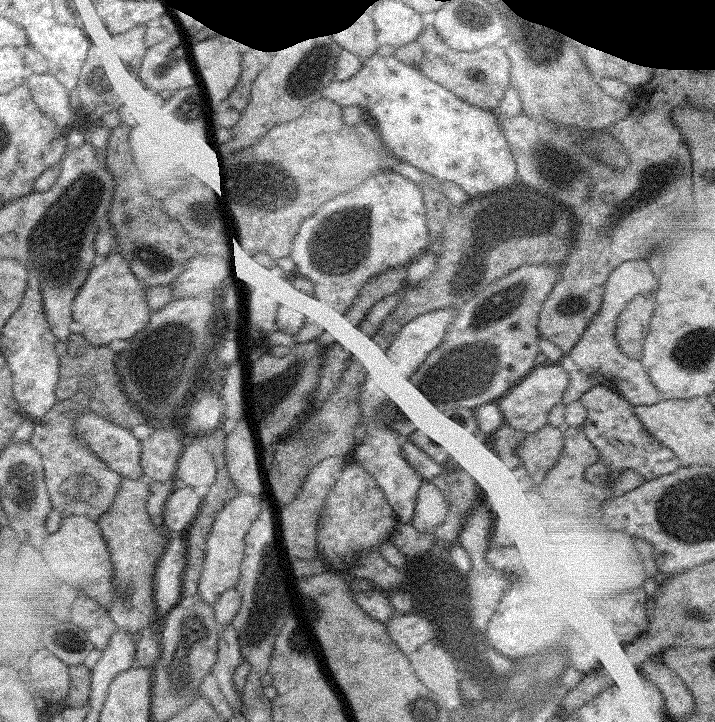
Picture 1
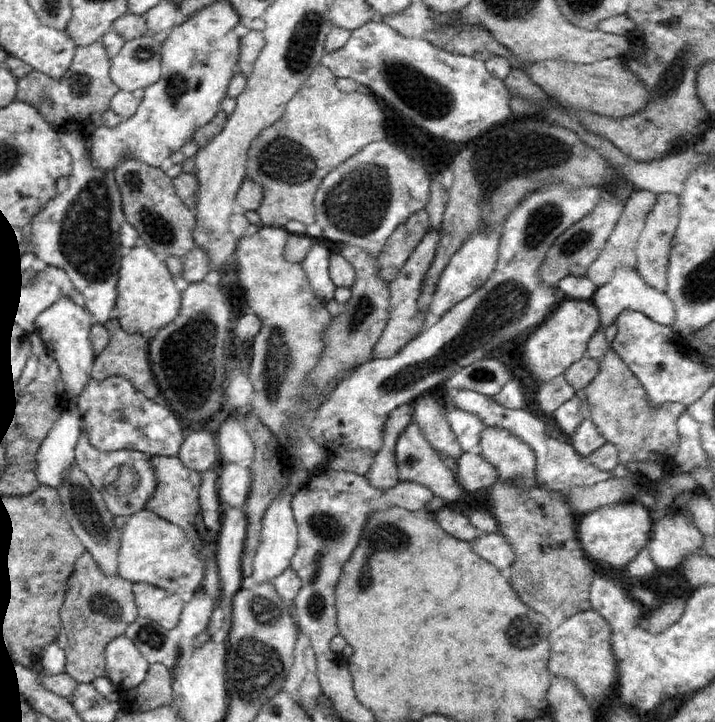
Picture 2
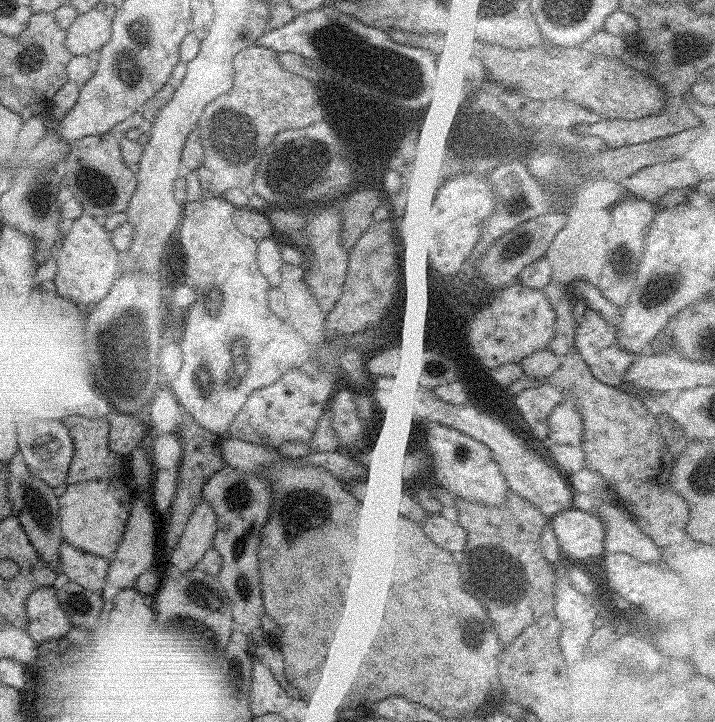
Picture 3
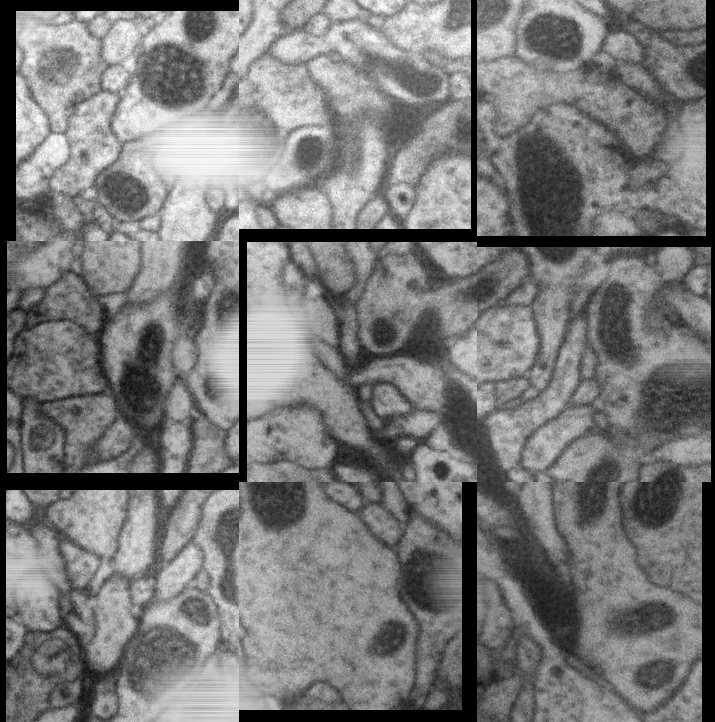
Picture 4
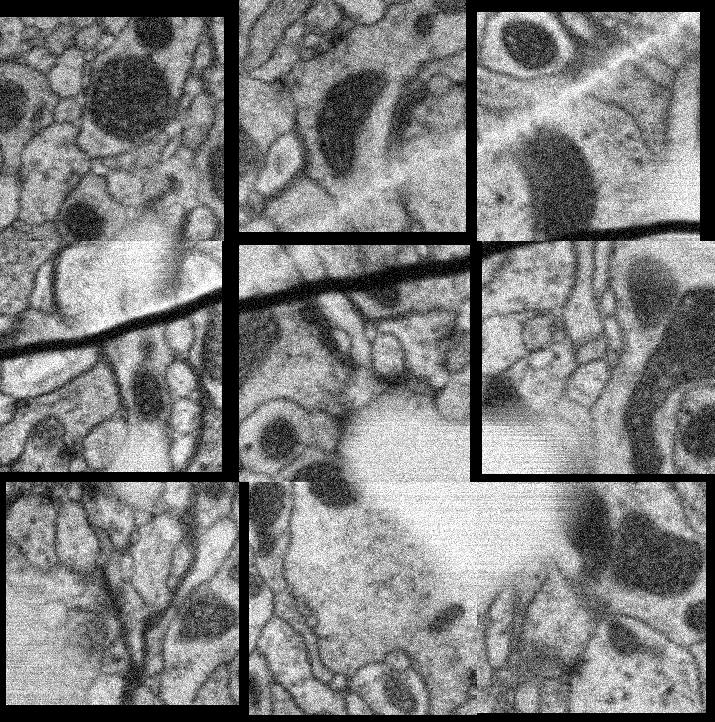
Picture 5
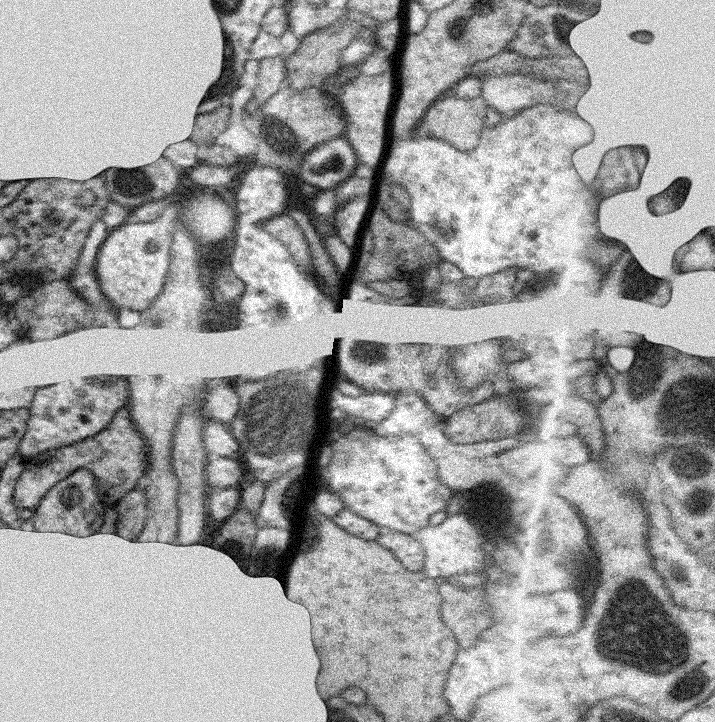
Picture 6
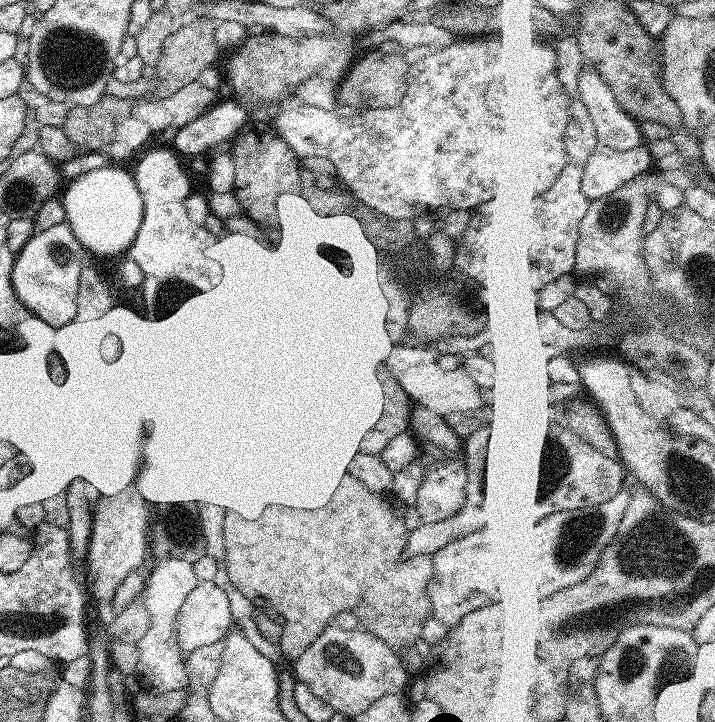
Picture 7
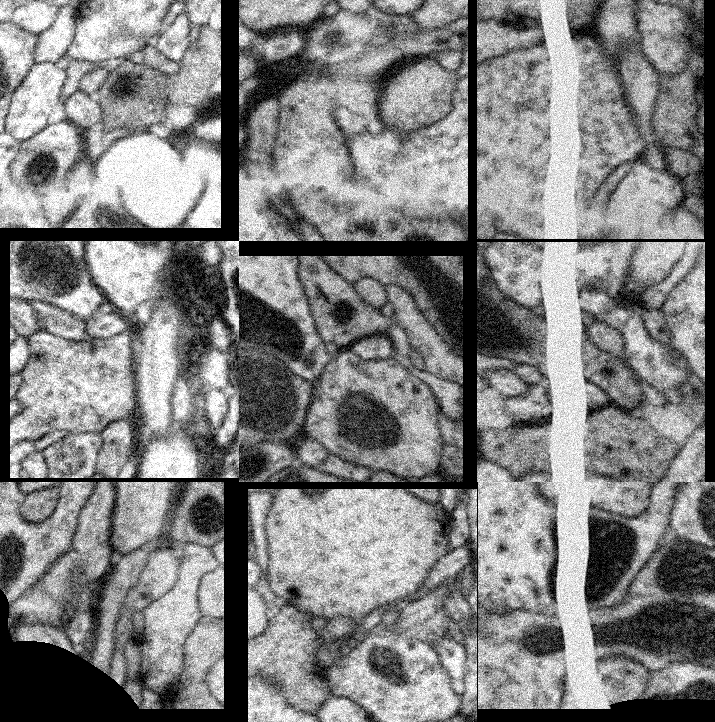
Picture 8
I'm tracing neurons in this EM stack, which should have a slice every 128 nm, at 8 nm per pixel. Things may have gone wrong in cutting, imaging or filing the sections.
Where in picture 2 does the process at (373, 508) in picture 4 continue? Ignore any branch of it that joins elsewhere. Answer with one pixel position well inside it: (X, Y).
(494, 548)

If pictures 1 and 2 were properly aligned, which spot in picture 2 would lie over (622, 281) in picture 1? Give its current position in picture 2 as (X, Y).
(634, 211)

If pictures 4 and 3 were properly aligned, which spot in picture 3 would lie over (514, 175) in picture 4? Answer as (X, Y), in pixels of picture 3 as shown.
(530, 156)

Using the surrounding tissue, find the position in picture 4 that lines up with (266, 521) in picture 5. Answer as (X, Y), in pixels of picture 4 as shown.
(226, 552)

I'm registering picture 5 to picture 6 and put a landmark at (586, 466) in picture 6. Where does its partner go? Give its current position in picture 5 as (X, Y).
(600, 399)

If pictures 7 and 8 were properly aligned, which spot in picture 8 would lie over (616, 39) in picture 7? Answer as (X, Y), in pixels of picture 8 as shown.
(662, 67)

